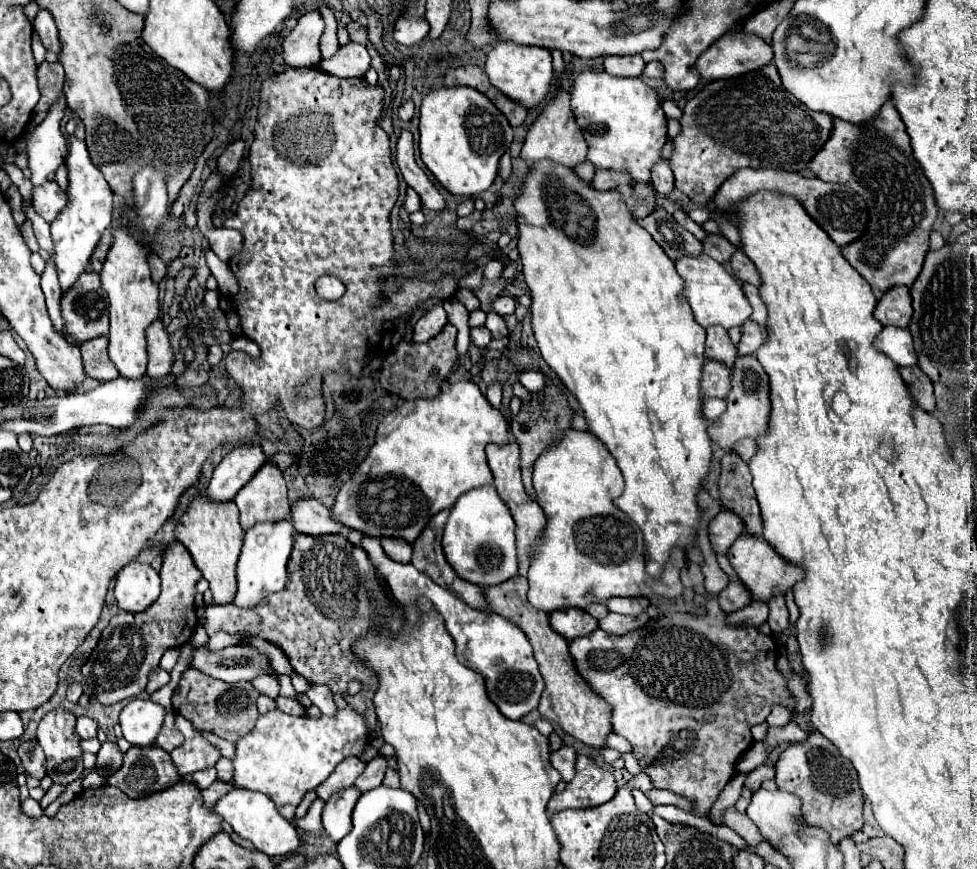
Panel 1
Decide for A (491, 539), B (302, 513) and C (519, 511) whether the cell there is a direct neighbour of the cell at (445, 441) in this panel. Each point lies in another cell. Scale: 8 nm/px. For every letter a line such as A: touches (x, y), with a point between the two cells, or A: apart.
A: touches (469, 490)
B: touches (335, 520)
C: touches (487, 460)

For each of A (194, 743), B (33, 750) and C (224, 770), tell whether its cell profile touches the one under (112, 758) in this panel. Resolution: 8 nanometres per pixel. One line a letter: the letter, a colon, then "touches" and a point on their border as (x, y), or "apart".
A: apart
B: apart
C: apart

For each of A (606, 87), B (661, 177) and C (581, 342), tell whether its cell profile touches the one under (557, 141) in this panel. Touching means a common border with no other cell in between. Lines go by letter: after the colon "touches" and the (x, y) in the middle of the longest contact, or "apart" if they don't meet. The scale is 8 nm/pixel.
A: touches (578, 125)
B: apart
C: touches (555, 161)

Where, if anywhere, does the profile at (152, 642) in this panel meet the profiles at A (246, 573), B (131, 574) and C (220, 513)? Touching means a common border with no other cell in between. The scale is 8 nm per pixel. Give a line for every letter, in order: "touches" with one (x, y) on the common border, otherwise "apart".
A: apart
B: touches (150, 605)
C: touches (190, 556)

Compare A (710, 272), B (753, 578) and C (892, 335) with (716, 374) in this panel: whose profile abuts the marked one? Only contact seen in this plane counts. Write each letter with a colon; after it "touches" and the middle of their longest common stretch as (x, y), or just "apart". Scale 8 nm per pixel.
A: apart
B: apart
C: apart

